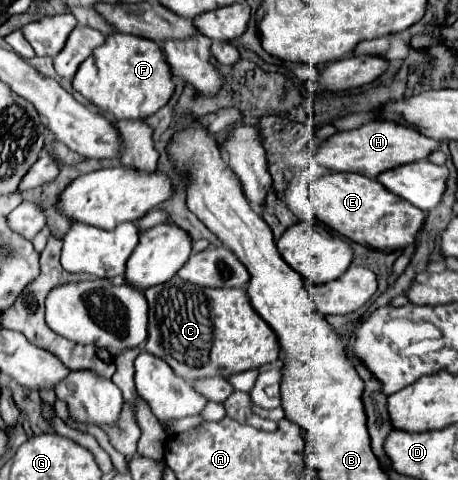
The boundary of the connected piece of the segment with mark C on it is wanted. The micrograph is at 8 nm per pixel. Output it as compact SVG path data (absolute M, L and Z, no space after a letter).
M179 276L171 278L161 286L153 286L145 290L145 298L149 302L149 338L145 342L145 350L161 360L165 360L173 372L189 382L211 378L223 372L225 378L251 370L275 364L279 360L279 342L271 326L255 312L249 302L245 288L199 288L189 282L181 282Z

